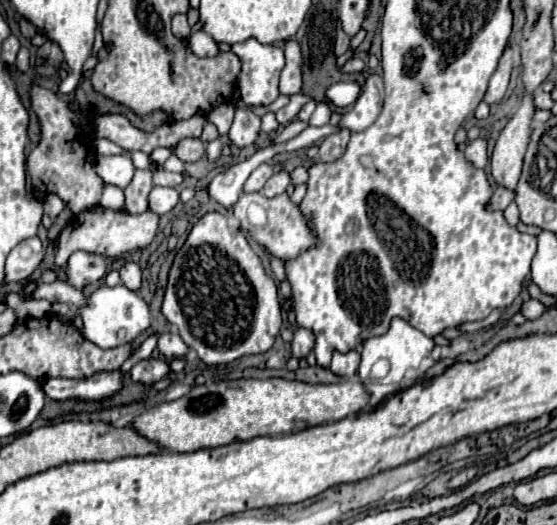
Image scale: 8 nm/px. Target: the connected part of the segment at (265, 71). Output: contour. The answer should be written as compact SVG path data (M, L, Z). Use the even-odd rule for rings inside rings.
M247 40L231 44L231 52L241 58L243 70L237 80L247 106L267 106L279 96L279 74L285 66L283 50L277 46Z

